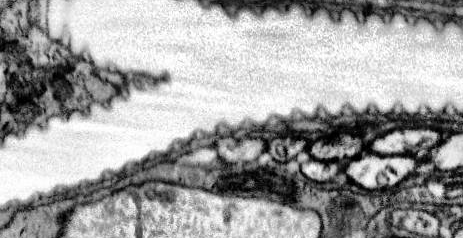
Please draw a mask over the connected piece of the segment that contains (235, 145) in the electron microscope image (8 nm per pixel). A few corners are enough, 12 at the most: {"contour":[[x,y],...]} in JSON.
{"contour":[[260,137],[216,141],[226,163],[256,161],[268,141]]}

